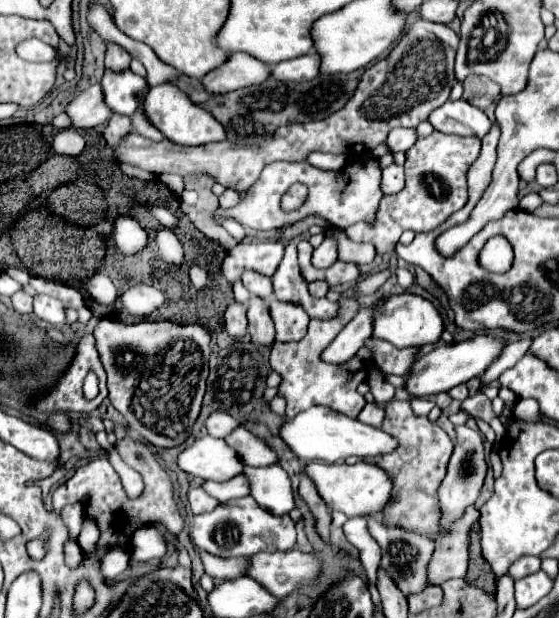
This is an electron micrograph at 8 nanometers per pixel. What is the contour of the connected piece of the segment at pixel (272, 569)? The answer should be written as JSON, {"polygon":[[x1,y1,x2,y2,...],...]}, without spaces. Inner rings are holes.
{"polygon":[[296,549,286,553,256,553,250,557,246,575,256,579,278,599,284,599,296,587,316,579,318,561,312,553,300,553]]}

